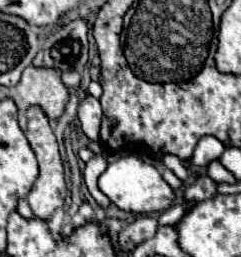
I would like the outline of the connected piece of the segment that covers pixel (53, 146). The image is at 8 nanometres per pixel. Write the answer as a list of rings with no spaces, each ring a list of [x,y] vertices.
[[[30,107],[30,109],[22,111],[20,113],[20,127],[22,127],[26,139],[30,141],[30,147],[34,149],[34,153],[38,157],[38,165],[40,165],[40,175],[38,175],[36,183],[32,185],[26,199],[34,211],[34,215],[38,219],[48,221],[52,217],[54,209],[64,205],[64,197],[66,197],[66,181],[64,181],[64,167],[62,167],[62,157],[58,151],[58,141],[56,141],[56,135],[50,127],[46,113],[40,107]]]

